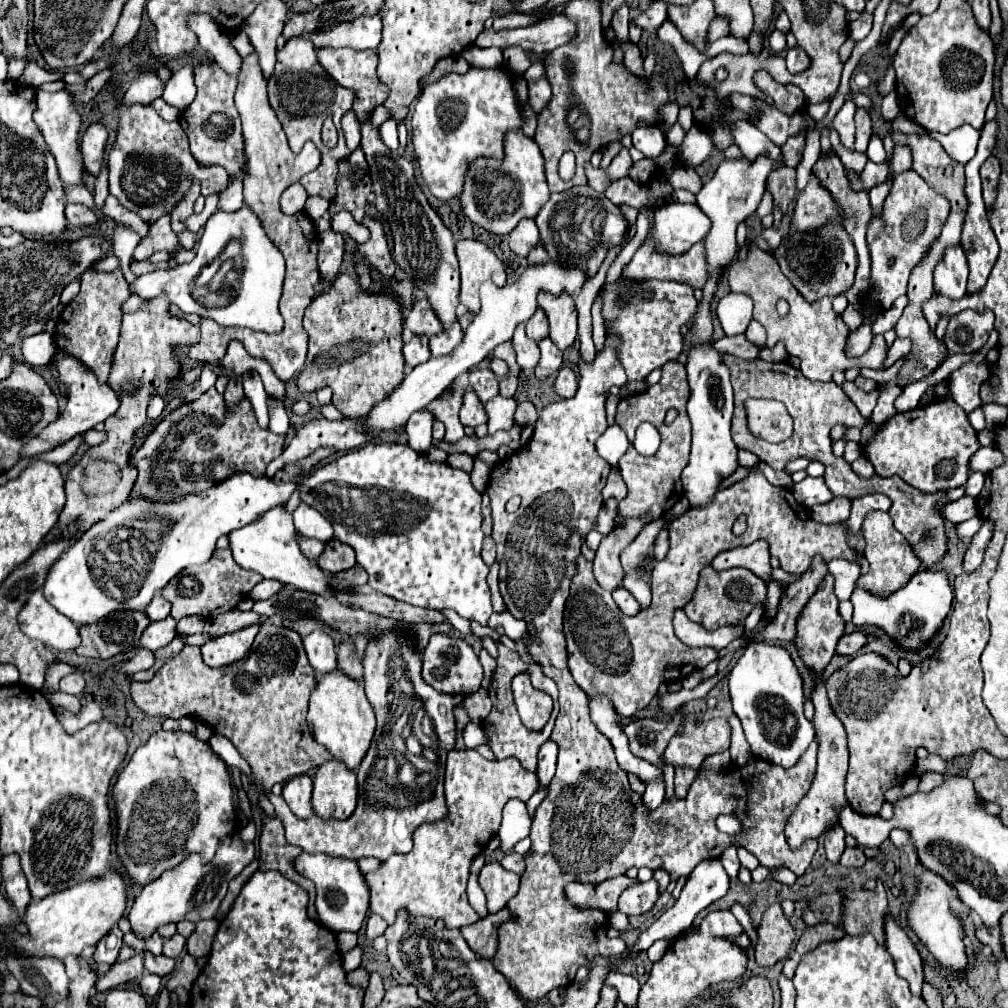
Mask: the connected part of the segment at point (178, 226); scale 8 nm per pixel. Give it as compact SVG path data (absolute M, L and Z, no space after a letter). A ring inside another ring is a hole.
M192 184L188 196L184 196L182 204L178 204L178 208L174 208L174 212L170 214L170 218L172 218L172 230L176 234L188 230L186 228L186 220L194 214L194 202L196 202L198 196L200 196L200 188L198 188L198 184Z

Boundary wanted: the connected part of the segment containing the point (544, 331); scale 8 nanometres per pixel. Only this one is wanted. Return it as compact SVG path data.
M538 308L534 312L534 316L526 322L526 334L534 342L540 342L540 340L544 340L548 336L548 318L546 318L542 308Z

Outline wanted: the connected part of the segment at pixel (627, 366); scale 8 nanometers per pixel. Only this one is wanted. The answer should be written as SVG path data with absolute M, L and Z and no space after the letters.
M616 282L604 288L604 322L610 332L622 338L620 362L630 382L644 380L652 370L662 368L668 360L674 360L684 350L684 336L680 328L690 322L698 310L694 290L680 282Z

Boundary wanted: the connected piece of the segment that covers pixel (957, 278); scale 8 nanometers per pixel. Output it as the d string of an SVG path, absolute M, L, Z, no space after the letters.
M960 246L946 250L944 260L934 270L934 290L940 296L960 300L966 292L966 278L968 278L968 264L966 254Z

